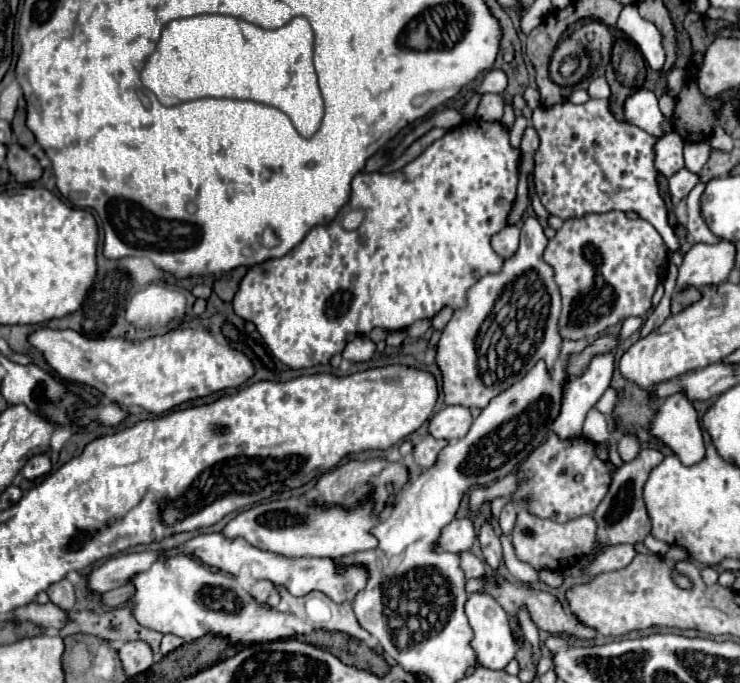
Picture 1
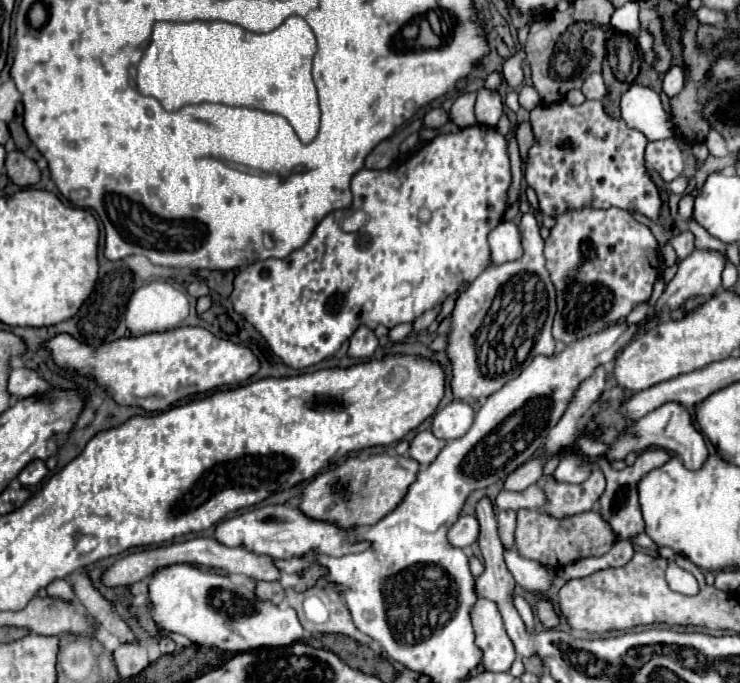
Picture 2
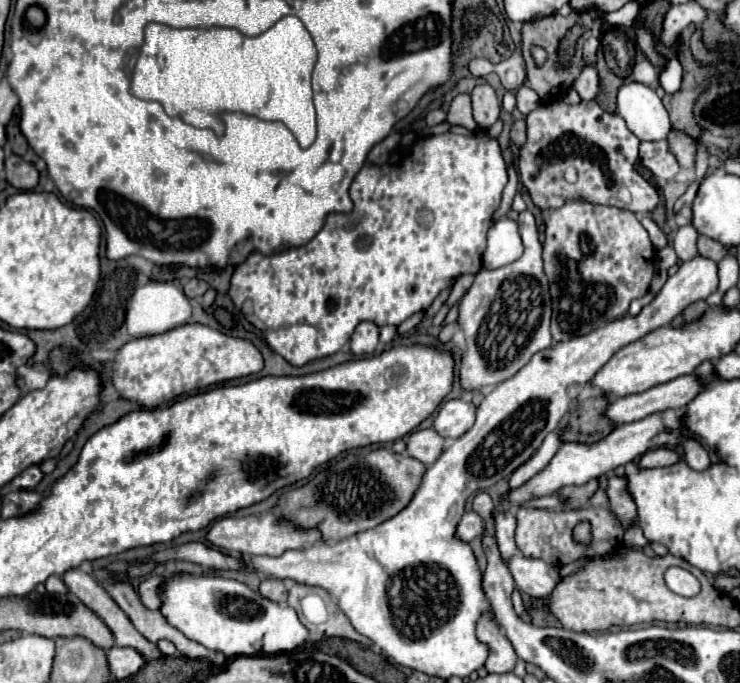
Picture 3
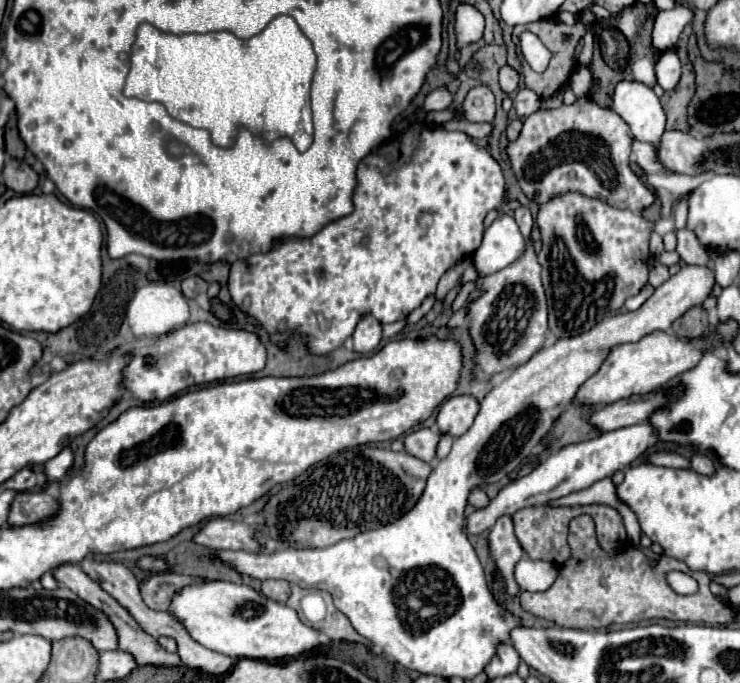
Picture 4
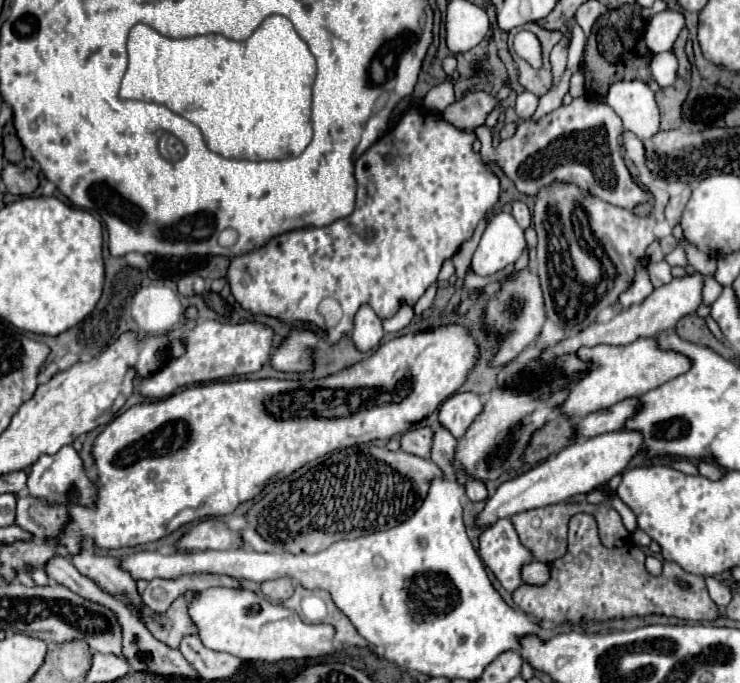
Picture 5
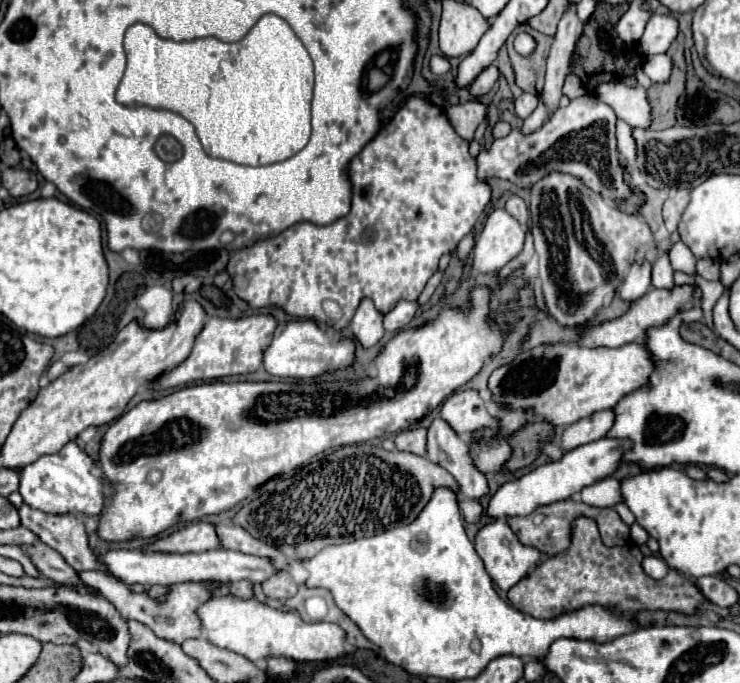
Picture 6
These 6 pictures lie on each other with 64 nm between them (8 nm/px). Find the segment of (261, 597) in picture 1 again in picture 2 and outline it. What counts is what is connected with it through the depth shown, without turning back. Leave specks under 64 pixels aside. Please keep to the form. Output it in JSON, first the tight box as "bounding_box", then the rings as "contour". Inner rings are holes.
{"bounding_box":[256,580,284,604],"contour":[[[278,580],[274,582],[258,582],[256,584],[256,596],[260,596],[262,600],[270,600],[274,604],[280,604],[284,600],[284,588],[280,586]]]}

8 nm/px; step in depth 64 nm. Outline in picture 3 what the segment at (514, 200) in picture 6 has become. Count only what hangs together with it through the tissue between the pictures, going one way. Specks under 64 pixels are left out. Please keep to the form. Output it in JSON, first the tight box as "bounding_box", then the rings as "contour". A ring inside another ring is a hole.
{"bounding_box":[458,210,552,390],"contour":[[[524,210],[518,214],[518,226],[524,242],[524,254],[508,266],[496,270],[480,270],[476,274],[474,284],[470,286],[470,290],[460,302],[458,324],[464,328],[464,336],[466,336],[466,352],[462,354],[462,366],[460,366],[460,384],[464,390],[482,390],[484,386],[508,380],[522,366],[526,366],[536,352],[552,346],[552,336],[550,336],[552,308],[548,296],[548,280],[542,270],[542,246],[538,242],[536,220],[528,210]]]}

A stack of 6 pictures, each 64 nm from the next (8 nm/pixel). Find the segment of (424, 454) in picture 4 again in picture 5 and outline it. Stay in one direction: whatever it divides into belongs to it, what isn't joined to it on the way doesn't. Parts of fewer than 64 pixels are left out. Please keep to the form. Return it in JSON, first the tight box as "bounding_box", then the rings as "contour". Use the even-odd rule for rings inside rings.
{"bounding_box":[400,428,432,458],"contour":[[[416,428],[400,438],[400,448],[408,454],[428,458],[430,448],[432,448],[432,428]]]}

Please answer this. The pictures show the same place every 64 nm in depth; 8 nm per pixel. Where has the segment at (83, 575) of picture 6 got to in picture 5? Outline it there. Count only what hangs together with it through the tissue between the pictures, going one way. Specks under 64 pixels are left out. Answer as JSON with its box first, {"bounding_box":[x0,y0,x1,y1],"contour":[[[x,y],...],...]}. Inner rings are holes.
{"bounding_box":[132,590,198,648],"contour":[[[196,590],[184,592],[170,604],[166,612],[154,612],[142,602],[140,608],[132,608],[132,614],[136,614],[158,640],[162,640],[164,644],[172,640],[172,644],[168,646],[178,648],[184,636],[196,634],[198,630],[192,618],[188,616],[188,604],[194,596],[196,596]]]}

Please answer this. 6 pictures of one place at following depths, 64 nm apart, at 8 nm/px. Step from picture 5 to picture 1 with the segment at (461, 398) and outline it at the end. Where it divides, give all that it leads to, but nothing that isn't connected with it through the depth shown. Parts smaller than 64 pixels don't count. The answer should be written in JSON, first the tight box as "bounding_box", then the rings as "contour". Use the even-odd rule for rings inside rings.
{"bounding_box":[428,406,472,442],"contour":[[[446,406],[432,416],[428,432],[434,438],[444,438],[450,442],[450,440],[460,440],[460,436],[464,436],[464,432],[468,432],[470,424],[472,424],[470,408]]]}

